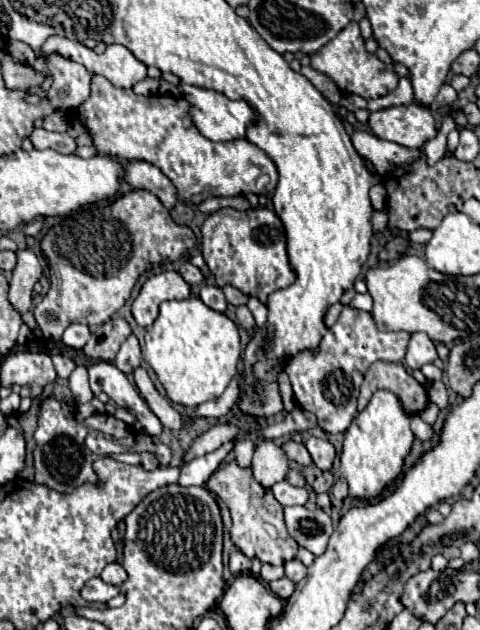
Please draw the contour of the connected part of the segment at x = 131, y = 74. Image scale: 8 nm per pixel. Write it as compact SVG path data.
M49 38L47 42L41 48L41 52L37 56L34 64L31 67L37 72L47 72L47 80L43 82L43 90L47 90L49 86L51 86L51 74L49 74L49 70L47 70L47 64L45 61L45 54L49 54L49 50L57 50L59 54L65 54L67 58L73 58L75 62L79 62L79 64L83 64L91 74L101 74L101 76L105 76L113 86L117 86L117 88L133 88L133 84L137 84L141 78L145 78L147 76L147 66L143 64L143 62L139 62L125 46L121 46L121 44L111 44L111 46L107 46L107 50L103 52L103 54L95 54L93 50L89 50L87 46L83 46L83 44L79 44L79 42L73 42L73 40L69 40L69 38Z

